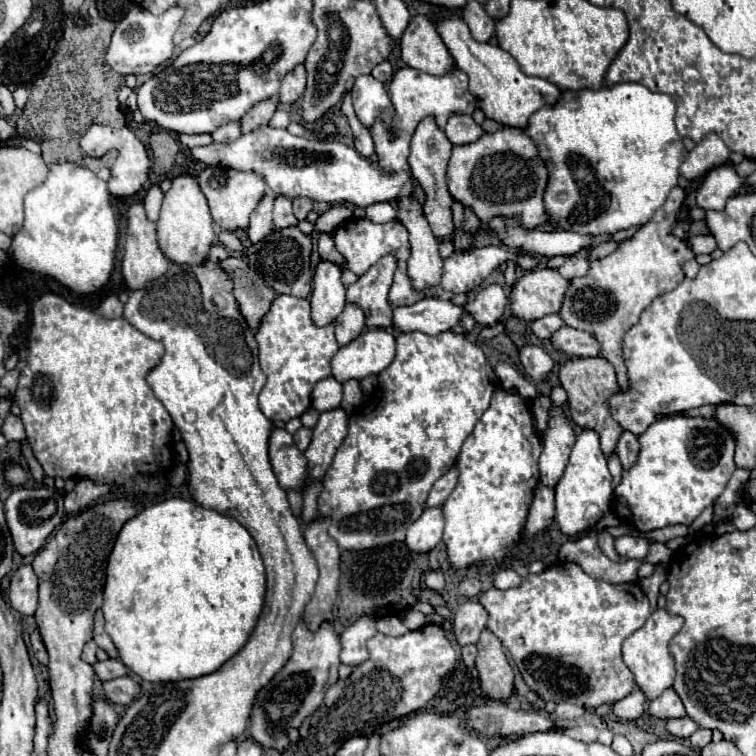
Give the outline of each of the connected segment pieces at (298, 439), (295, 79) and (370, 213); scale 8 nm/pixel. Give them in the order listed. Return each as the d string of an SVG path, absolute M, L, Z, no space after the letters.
M301 427L301 429L293 435L293 437L295 437L295 445L297 445L297 449L299 449L299 451L305 451L305 449L309 447L311 435L313 435L313 431L311 431L311 429L307 429L307 427Z
M297 65L281 79L279 103L295 103L305 91L305 67Z
M373 203L369 207L365 207L367 219L371 219L373 223L387 223L391 219L395 219L395 207L391 203Z

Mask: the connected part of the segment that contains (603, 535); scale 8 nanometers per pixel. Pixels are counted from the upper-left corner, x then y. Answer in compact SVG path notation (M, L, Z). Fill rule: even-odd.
M607 531L599 533L599 547L611 561L619 561L619 555L615 553L615 547L613 547L613 537Z

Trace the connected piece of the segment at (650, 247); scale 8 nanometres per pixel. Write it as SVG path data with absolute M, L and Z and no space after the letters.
M679 185L673 187L665 205L653 215L649 223L639 227L633 237L621 241L611 255L593 261L587 275L571 279L559 311L559 317L565 325L585 333L593 331L601 345L603 357L615 367L621 389L627 389L627 369L621 359L621 335L637 325L641 311L657 295L675 289L685 279L683 265L695 257L687 245L687 239L679 239L671 233L671 229L677 225L683 197L683 189Z

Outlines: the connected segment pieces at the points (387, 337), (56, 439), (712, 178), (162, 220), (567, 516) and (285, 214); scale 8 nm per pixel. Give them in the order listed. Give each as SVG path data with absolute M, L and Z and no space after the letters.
M369 329L349 345L339 347L339 351L331 359L331 375L339 383L345 383L349 379L359 381L367 375L379 375L393 361L393 357L395 357L395 337L385 329Z
M45 293L33 303L27 367L21 371L15 403L21 409L31 449L49 477L93 479L135 493L159 493L165 487L163 475L171 469L169 431L173 421L145 381L147 371L157 365L163 351L159 341L137 331L125 317L109 319L71 305L55 293Z
M719 165L713 167L697 187L697 205L705 211L721 211L725 209L725 201L735 195L745 185L745 177L741 177L735 165Z
M183 173L173 179L171 189L165 193L161 217L157 221L157 237L161 251L175 263L201 263L207 259L207 253L215 241L215 231L209 205L197 185L197 177Z
M585 429L581 435L577 435L563 477L555 485L555 503L557 503L555 519L565 535L573 537L583 531L589 531L603 517L603 513L609 511L613 499L611 481L613 477L607 469L607 459L599 447L599 435L593 429Z
M277 195L275 197L275 211L273 211L273 223L275 223L275 229L285 229L285 227L291 227L291 225L297 225L299 221L295 219L293 215L293 209L291 209L291 199L283 197L283 195Z

